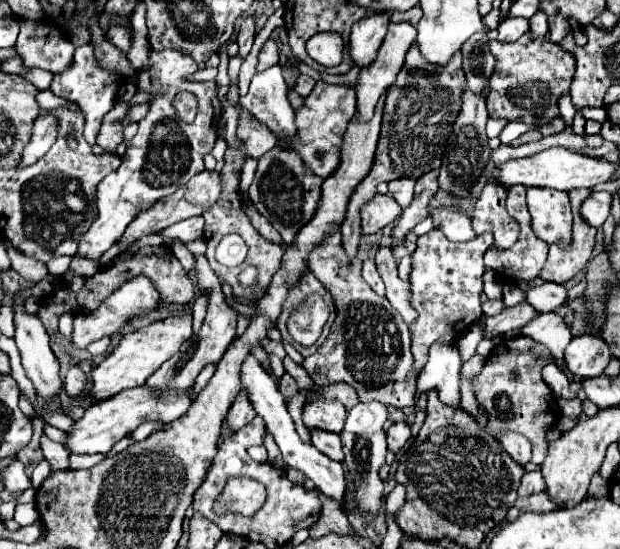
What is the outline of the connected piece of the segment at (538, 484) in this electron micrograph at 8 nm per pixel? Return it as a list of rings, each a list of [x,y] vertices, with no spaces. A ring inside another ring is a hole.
[[[529,471],[523,475],[523,481],[519,485],[519,497],[529,497],[533,493],[545,491],[545,481],[541,471]]]

